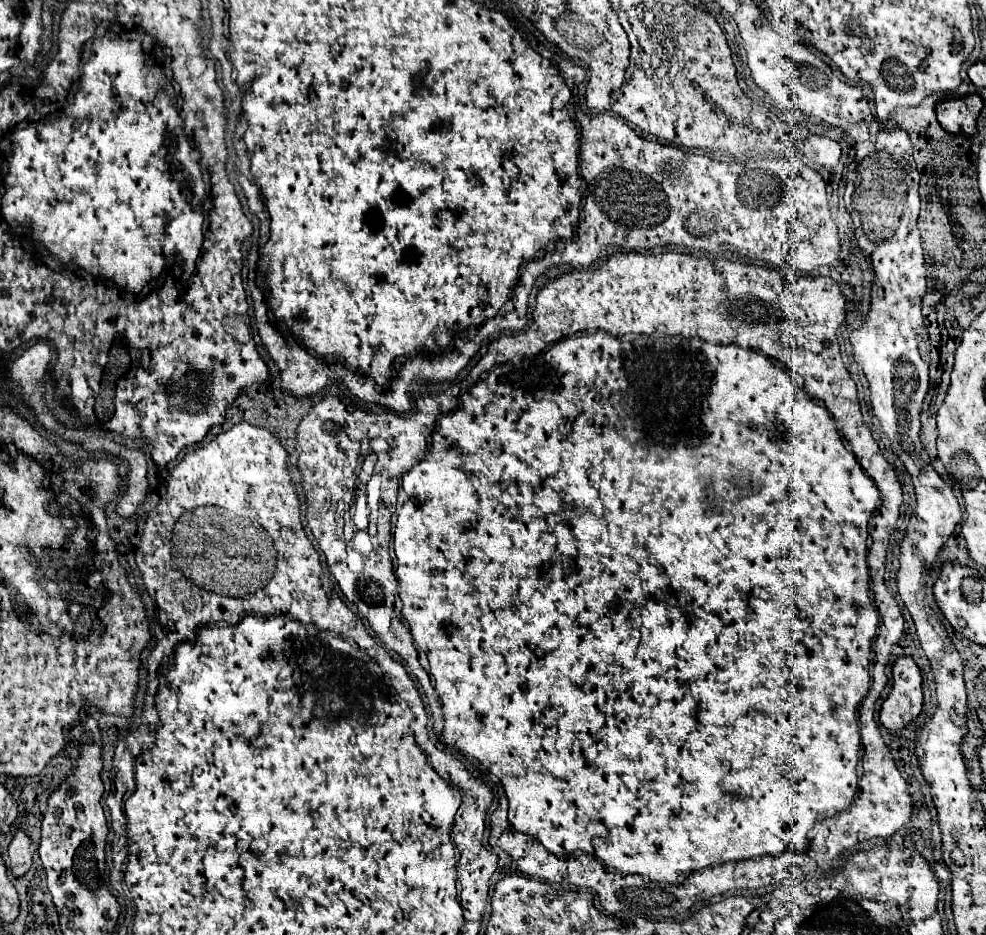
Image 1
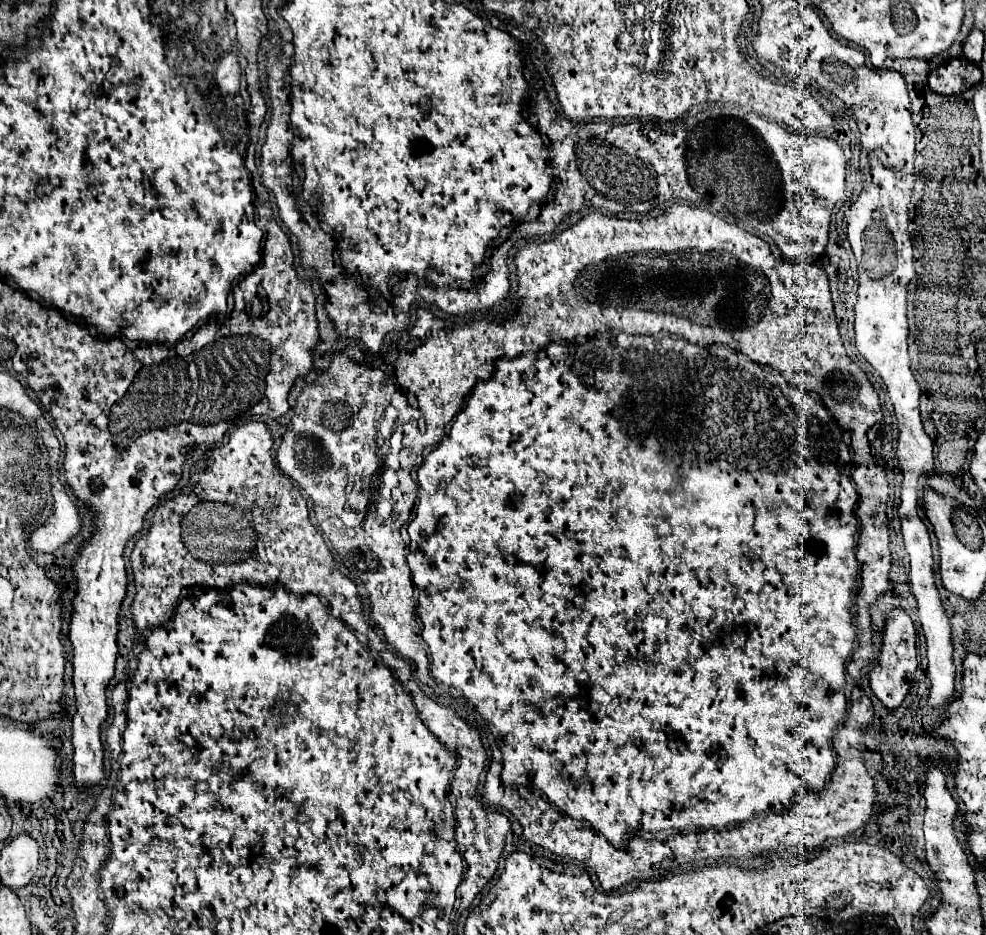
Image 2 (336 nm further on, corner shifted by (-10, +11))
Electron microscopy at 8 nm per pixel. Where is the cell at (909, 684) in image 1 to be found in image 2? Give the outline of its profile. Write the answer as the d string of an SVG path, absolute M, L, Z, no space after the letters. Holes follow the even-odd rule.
M892 609L886 625L884 625L884 635L882 635L882 651L878 657L878 665L870 671L870 689L874 695L892 711L896 709L902 699L908 695L910 681L916 673L918 659L916 659L916 631L912 625L912 619L904 609Z

